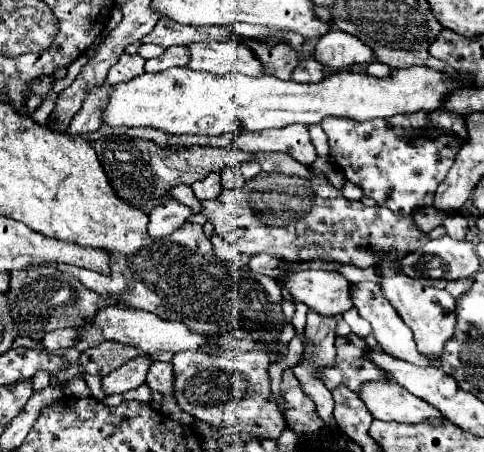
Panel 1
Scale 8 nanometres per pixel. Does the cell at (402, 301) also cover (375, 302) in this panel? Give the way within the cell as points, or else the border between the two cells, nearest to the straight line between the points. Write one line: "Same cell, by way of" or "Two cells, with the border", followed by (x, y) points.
Two cells, with the border (379, 282), (385, 297), (390, 301), (393, 309), (396, 309), (400, 318), (412, 329), (417, 349), (425, 357), (429, 357), (432, 365)

